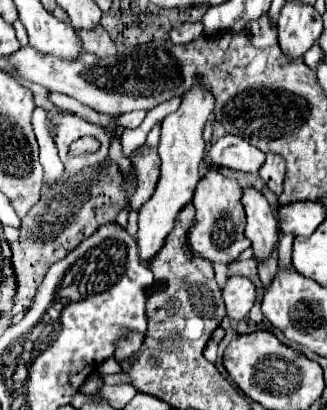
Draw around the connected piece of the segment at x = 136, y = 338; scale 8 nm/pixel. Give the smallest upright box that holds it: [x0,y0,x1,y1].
[115,333,143,359]

